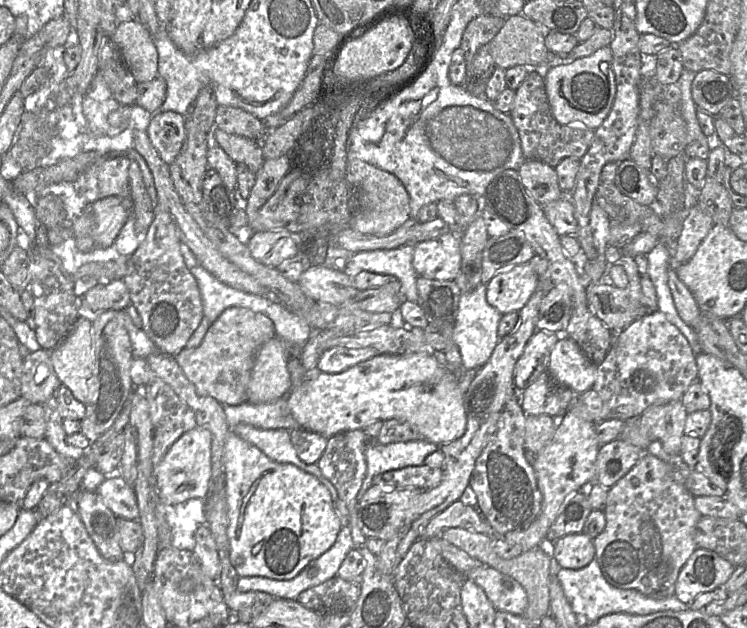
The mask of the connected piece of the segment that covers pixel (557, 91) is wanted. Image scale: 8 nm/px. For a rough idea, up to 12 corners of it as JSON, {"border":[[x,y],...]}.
{"border":[[610,46],[551,66],[544,82],[564,125],[596,130],[616,95]]}

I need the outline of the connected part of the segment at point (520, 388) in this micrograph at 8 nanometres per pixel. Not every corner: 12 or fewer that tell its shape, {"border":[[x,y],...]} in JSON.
{"border":[[535,331],[515,364],[518,404],[547,370],[559,336]]}

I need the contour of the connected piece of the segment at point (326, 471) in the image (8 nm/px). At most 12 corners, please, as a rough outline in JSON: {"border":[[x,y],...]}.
{"border":[[363,429],[335,434],[317,462],[348,508],[355,549],[357,494],[371,439]]}

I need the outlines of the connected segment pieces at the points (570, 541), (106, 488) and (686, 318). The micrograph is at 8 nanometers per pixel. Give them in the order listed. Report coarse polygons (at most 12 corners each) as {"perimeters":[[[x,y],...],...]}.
{"perimeters":[[[585,534],[555,542],[555,564],[579,570],[595,558]],[[118,474],[96,493],[117,517],[138,520],[134,488]],[[668,270],[668,286],[680,318],[689,326],[702,320],[690,290]]]}

